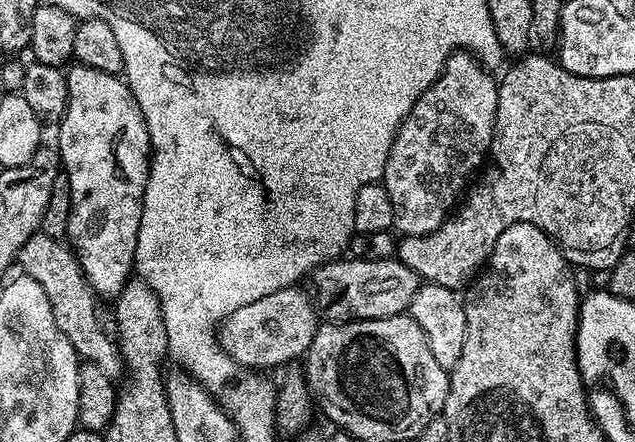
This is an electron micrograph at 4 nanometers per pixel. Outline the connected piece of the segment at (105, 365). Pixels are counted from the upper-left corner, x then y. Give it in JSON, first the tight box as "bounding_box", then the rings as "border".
{"bounding_box":[17,233,125,381],"border":[[[36,233],[20,249],[17,267],[22,274],[33,277],[41,289],[45,289],[45,297],[49,297],[49,309],[53,309],[53,321],[57,321],[57,329],[69,337],[69,345],[73,345],[80,360],[97,365],[97,369],[101,369],[101,373],[105,373],[105,377],[112,381],[118,380],[118,375],[120,378],[125,371],[118,342],[112,336],[110,339],[106,329],[99,324],[99,311],[95,308],[97,296],[87,284],[87,278],[79,268],[70,246],[48,235]]]}

